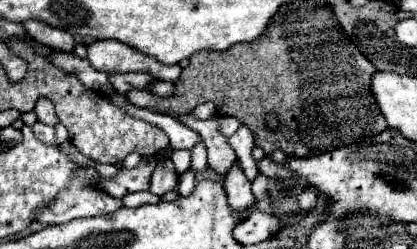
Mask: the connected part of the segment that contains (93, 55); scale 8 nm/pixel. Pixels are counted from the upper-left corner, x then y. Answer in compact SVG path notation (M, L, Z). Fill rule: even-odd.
M102 40L88 46L88 60L102 72L144 72L166 82L174 82L182 70L178 64L164 66L162 62L156 62L156 58L148 58L148 54L140 54L122 42L112 40Z

